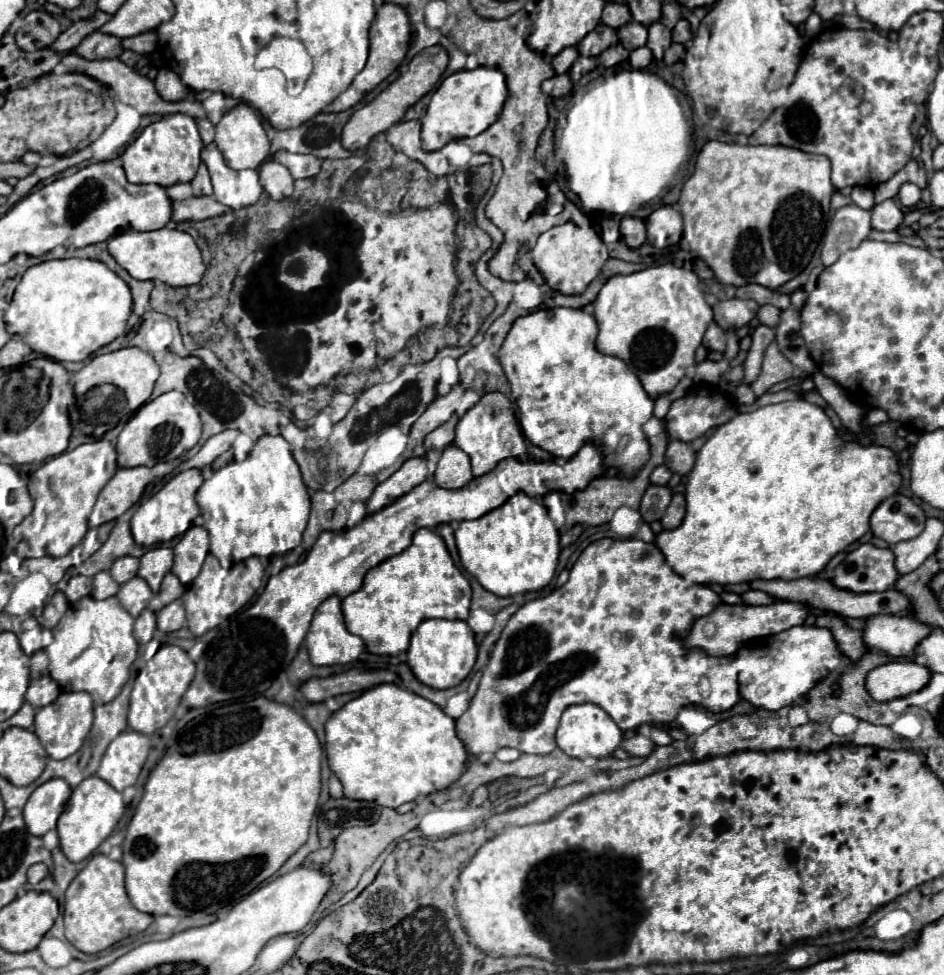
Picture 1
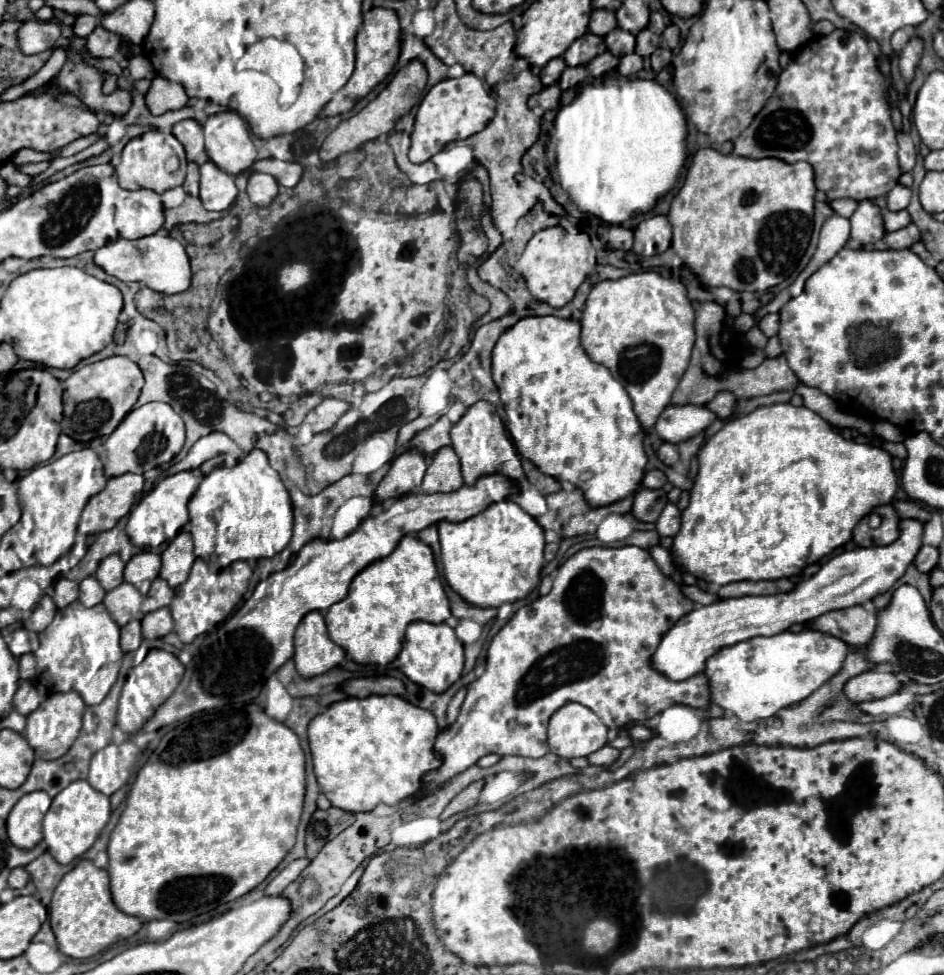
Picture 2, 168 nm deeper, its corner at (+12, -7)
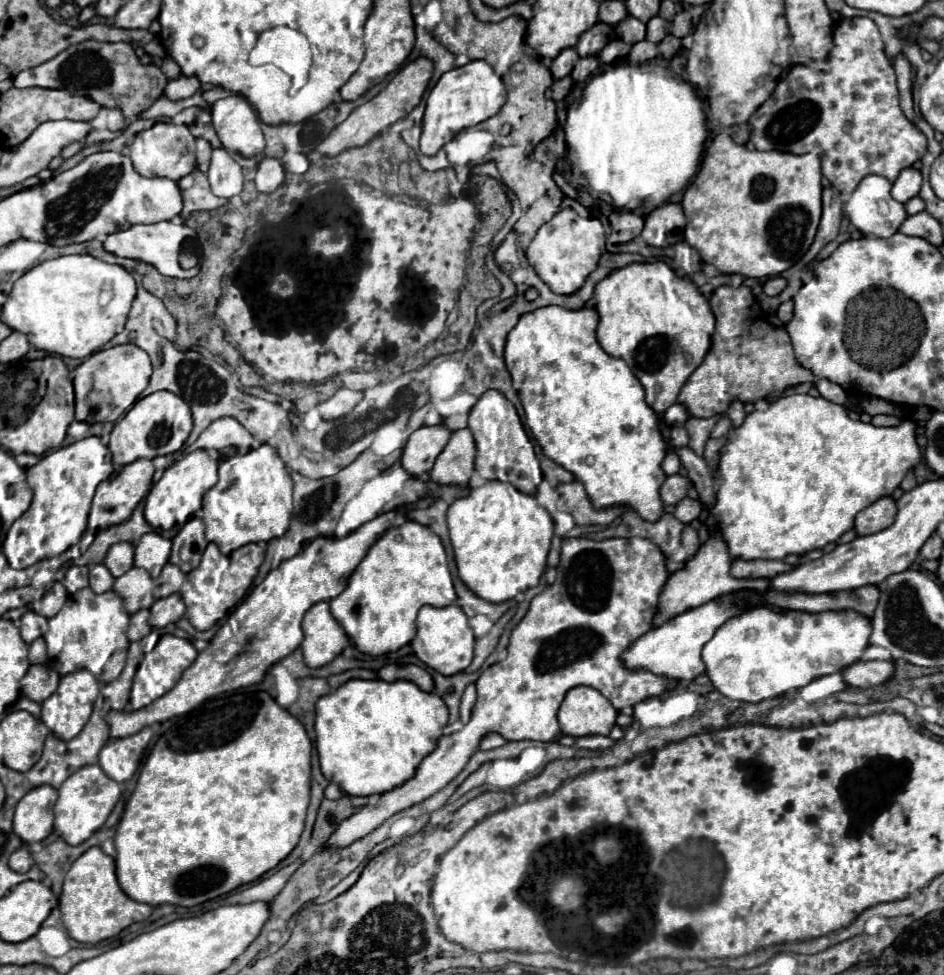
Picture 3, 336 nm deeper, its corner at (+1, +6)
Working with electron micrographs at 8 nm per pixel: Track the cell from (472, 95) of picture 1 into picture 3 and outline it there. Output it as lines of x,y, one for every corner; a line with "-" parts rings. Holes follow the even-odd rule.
473,60
461,68
445,72
429,92
423,116
423,134
420,150
427,156
437,154
457,132
477,126
479,122
495,116
507,100
507,90
501,78
485,60

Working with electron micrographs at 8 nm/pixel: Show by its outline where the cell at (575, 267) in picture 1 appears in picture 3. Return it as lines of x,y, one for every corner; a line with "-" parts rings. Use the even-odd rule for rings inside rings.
563,208
549,222
545,222
527,248
527,262
535,268
537,276
555,294
577,292
585,278
597,268
605,246
605,228
597,218
581,218
575,210

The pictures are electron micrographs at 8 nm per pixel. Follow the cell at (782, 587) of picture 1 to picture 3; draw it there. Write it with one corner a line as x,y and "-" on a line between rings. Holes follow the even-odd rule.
733,560
731,576
735,578
775,578
793,566
781,560

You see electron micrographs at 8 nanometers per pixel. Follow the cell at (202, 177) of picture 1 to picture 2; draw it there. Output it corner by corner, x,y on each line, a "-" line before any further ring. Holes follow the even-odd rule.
188,163
188,173
186,173
186,181
184,181
184,191
192,197
198,197
198,165
196,163

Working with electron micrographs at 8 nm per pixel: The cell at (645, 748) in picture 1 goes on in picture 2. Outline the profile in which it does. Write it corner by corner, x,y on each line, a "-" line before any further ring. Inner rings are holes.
604,745
604,747
598,749
596,753
592,753
592,757
588,757
588,761
590,761
592,765
608,767
608,765
612,765
618,757
620,757
620,749
612,747
612,745

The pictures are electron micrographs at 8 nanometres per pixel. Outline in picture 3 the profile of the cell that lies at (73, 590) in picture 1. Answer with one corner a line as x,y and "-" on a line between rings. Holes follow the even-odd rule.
71,566
65,574
63,586
67,588
69,594
75,594
77,590
87,586
87,580
89,580
89,568
87,566

